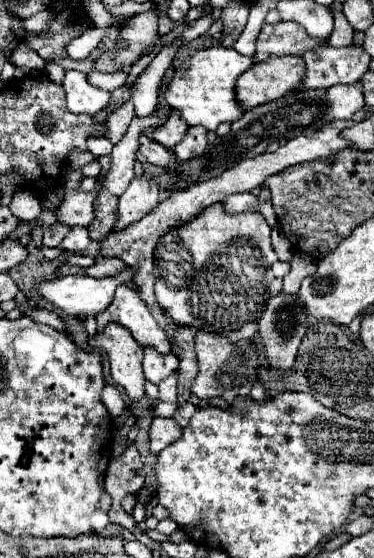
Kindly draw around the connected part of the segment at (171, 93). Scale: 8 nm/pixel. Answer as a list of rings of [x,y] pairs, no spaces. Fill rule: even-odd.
[[[212,46],[198,50],[188,64],[180,66],[170,84],[164,92],[166,102],[180,112],[180,116],[190,126],[204,126],[206,130],[216,130],[222,122],[234,122],[242,116],[242,106],[236,100],[236,80],[240,74],[244,74],[248,68],[252,68],[254,60],[252,56],[242,56],[234,48],[224,46]]]

